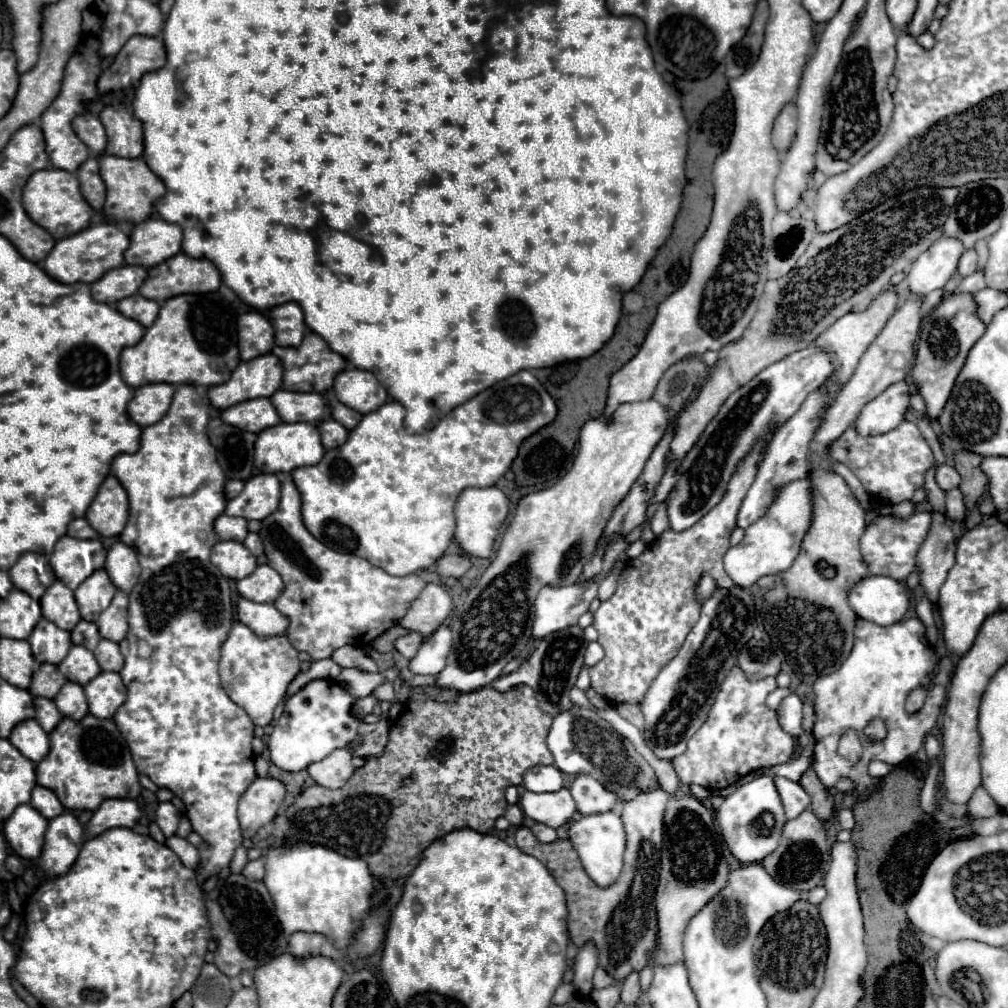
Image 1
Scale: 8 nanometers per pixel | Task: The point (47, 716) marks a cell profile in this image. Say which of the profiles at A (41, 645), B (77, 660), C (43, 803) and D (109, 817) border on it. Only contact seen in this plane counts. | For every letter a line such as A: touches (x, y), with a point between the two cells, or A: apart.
A: apart
B: apart
C: apart
D: apart

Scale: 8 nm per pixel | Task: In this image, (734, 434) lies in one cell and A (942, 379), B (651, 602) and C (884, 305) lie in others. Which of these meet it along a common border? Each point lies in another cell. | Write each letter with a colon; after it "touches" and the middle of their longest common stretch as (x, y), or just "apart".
A: apart
B: touches (718, 500)
C: touches (828, 353)

